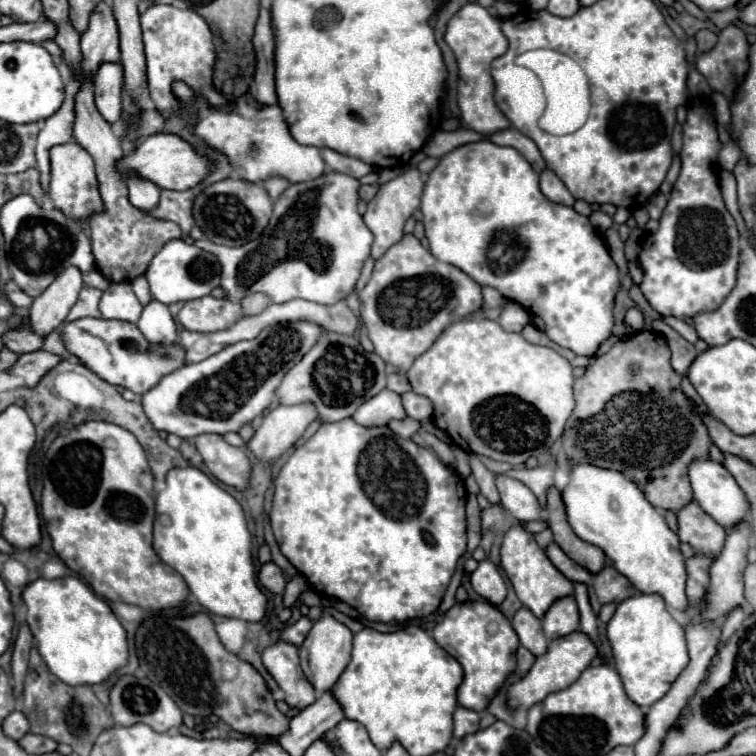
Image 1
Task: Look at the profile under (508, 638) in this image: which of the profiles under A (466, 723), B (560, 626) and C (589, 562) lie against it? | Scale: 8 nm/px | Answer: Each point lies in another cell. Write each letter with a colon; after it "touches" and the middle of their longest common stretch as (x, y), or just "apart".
A: touches (469, 708)
B: apart
C: apart

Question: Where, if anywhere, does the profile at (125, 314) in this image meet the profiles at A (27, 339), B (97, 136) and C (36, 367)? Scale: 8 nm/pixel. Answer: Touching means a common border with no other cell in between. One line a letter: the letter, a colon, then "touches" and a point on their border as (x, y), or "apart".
A: apart
B: touches (120, 282)
C: apart

